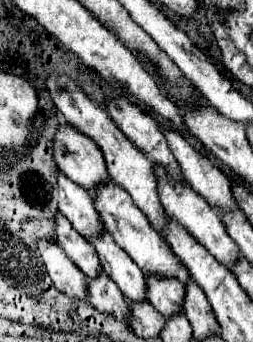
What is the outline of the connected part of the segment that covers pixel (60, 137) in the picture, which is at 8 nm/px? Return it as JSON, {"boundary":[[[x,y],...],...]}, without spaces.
{"boundary":[[[59,126],[53,142],[53,156],[59,170],[91,194],[95,194],[101,184],[109,182],[99,146],[71,126]]]}

